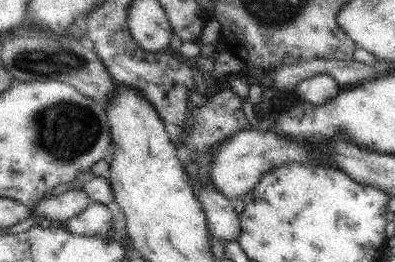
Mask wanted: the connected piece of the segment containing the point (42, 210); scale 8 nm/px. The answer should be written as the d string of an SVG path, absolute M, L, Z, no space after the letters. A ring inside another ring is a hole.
M68 190L60 195L43 198L31 211L30 218L48 219L52 226L65 226L74 215L82 213L90 199L84 191Z

